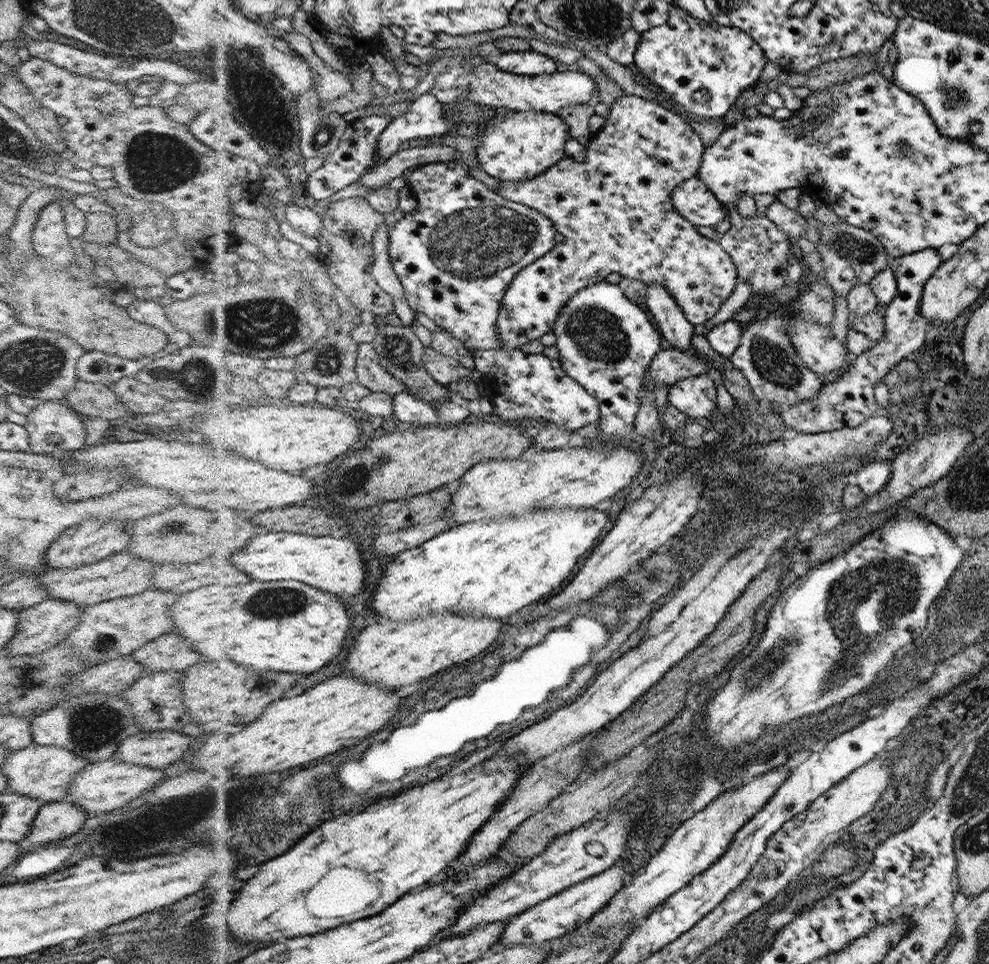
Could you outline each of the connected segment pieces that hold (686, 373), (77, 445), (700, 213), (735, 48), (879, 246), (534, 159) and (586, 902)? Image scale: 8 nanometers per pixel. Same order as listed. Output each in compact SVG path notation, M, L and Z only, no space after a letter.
M669 346L653 358L644 383L649 378L653 382L655 393L656 387L661 384L669 388L685 378L706 373L709 368L706 359L694 350L682 351Z
M48 400L40 402L32 412L27 414L24 428L29 434L29 452L36 455L48 455L54 457L54 459L62 459L86 446L87 432L83 423L83 416L63 401Z
M697 177L676 187L671 200L675 209L696 226L714 228L728 218L726 208L716 199L714 192Z
M673 5L669 19L662 26L641 34L635 50L634 71L637 79L647 86L670 96L698 118L720 119L732 108L738 96L760 80L766 64L764 51L747 32L737 26L722 26L716 21L709 25Z
M838 222L838 224L824 224L824 227L822 227L822 231L818 231L819 232L819 244L816 245L816 248L817 248L817 253L821 256L821 259L822 259L822 264L824 265L824 279L826 280L826 282L828 284L831 284L833 287L834 287L834 293L836 294L836 308L834 309L834 320L836 319L841 319L841 322L836 322L837 323L841 323L841 325L834 325L833 321L832 320L832 328L831 328L831 331L832 331L832 335L834 335L834 338L835 339L838 339L838 338L841 338L842 337L842 342L840 341L840 343L842 343L842 345L844 346L844 349L849 352L848 348L847 348L847 344L846 344L846 335L847 335L847 330L848 330L848 327L849 326L849 312L850 310L848 309L848 301L846 301L846 298L848 293L851 292L852 288L854 288L856 285L859 285L859 284L869 284L869 282L880 272L882 272L882 270L884 270L887 266L888 266L888 261L889 261L889 254L887 253L887 250L884 248L884 245L882 243L879 242L878 239L876 239L872 234L870 234L870 232L864 230L864 229L860 229L860 228L857 228L856 226L852 226L850 224L847 224L846 222Z
M500 110L478 127L482 143L476 147L478 168L498 181L526 181L545 174L566 157L570 125L558 113Z
M620 860L610 869L595 877L587 878L586 881L579 882L562 893L555 894L554 897L546 898L538 905L532 906L531 909L525 910L523 913L512 917L512 920L506 928L504 934L499 938L502 945L541 945L560 937L564 937L568 933L574 932L577 926L580 926L602 908L606 908L609 900L616 896L628 882L632 876L628 873L628 865L625 861Z

